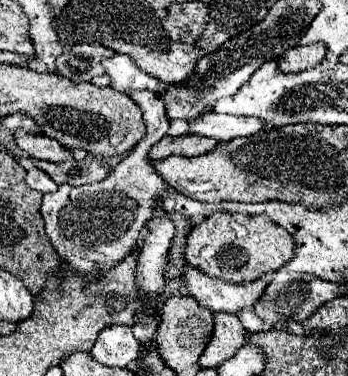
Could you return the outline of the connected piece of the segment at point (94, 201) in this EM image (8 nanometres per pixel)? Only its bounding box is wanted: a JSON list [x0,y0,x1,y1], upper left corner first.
[40,91,168,285]

